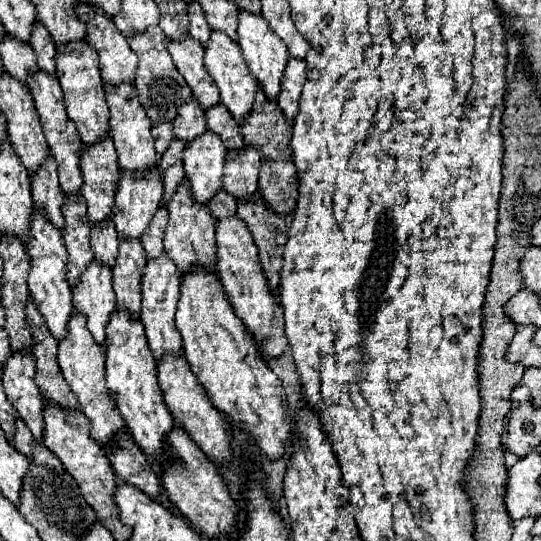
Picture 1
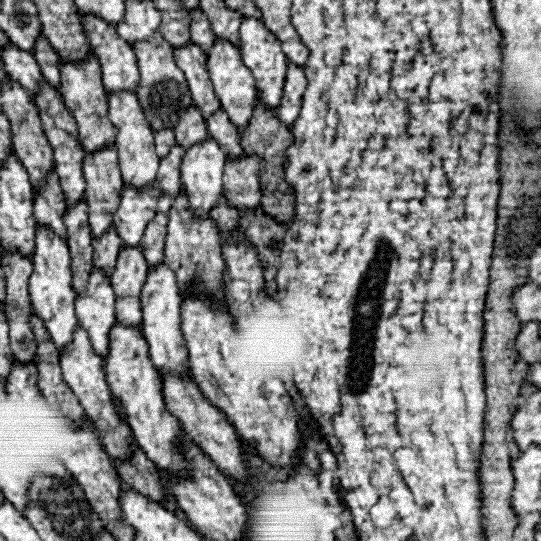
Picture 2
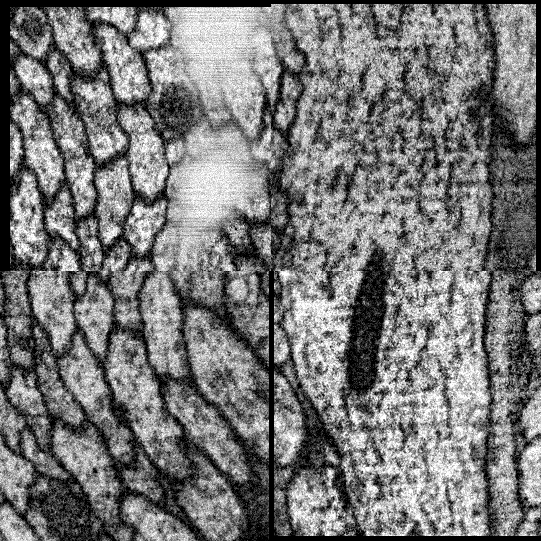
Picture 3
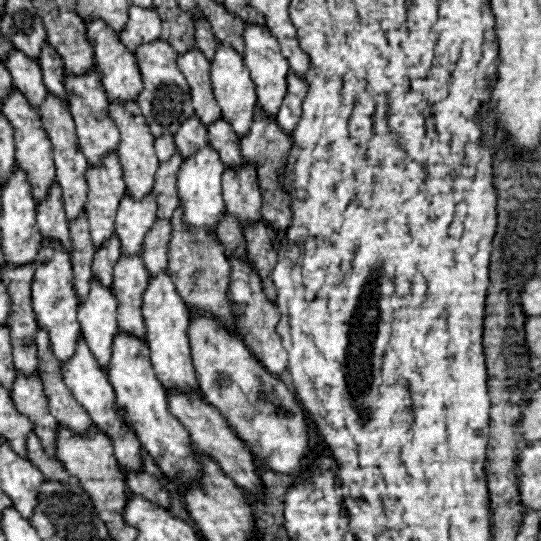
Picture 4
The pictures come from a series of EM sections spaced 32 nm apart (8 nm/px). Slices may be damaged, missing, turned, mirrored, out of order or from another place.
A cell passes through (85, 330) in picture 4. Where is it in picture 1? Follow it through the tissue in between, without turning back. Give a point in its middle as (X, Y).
(94, 298)

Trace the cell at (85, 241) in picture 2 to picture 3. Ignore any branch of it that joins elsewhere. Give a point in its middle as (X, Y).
(92, 254)

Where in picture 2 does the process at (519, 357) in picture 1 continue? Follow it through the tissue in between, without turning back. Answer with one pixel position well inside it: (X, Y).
(531, 350)

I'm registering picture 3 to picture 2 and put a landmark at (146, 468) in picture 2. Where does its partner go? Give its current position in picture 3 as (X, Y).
(144, 467)

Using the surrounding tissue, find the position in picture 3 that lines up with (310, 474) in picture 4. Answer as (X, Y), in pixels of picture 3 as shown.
(313, 469)

